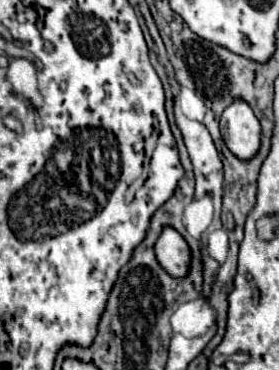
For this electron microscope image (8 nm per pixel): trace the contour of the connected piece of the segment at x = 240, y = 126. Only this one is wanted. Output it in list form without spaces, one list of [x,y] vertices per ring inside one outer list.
[[[240,97],[224,109],[220,133],[228,149],[240,159],[250,159],[260,147],[260,123],[250,105]]]

